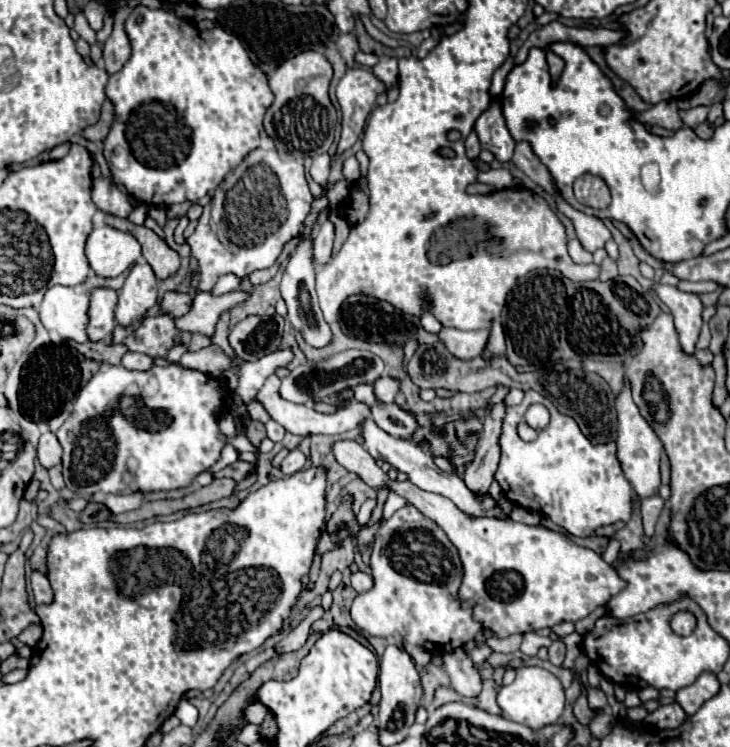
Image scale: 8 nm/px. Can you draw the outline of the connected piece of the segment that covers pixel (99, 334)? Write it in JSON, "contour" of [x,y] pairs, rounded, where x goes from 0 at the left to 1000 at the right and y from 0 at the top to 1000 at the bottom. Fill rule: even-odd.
{"contour":[[[127,386],[122,391],[122,434],[119,450],[133,458],[152,452],[158,439],[158,410],[160,410],[160,391],[152,386]]]}

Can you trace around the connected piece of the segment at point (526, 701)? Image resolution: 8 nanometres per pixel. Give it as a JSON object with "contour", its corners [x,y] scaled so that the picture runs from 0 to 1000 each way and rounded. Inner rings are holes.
{"contour":[[[714,892],[703,916],[686,921],[686,926],[681,929],[681,940],[695,964],[719,969],[727,977],[741,977],[744,972],[760,969],[766,964],[774,942],[774,926],[766,908],[760,908],[755,900],[736,892]]]}

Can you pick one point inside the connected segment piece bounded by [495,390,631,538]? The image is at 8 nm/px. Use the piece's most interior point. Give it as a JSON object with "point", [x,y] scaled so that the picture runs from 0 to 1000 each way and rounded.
{"point":[795,651]}

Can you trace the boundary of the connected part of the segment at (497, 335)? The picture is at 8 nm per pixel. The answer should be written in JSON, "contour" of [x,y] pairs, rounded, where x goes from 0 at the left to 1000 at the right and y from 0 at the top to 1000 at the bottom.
{"contour":[[[678,431],[673,439],[670,469],[667,469],[667,477],[681,477],[681,474],[692,474],[692,447],[684,431]]]}

